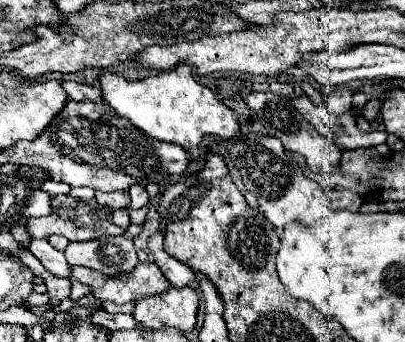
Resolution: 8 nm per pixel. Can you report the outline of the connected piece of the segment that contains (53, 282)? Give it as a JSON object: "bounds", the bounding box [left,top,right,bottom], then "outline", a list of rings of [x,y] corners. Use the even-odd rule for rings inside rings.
{"bounds":[40,271,70,301],"outline":[[[42,271],[40,275],[44,277],[44,285],[46,285],[46,289],[48,289],[48,297],[50,297],[50,299],[62,301],[62,299],[68,297],[68,293],[70,293],[70,281],[68,281],[68,279],[56,277],[56,275],[52,275],[50,271]]]}

